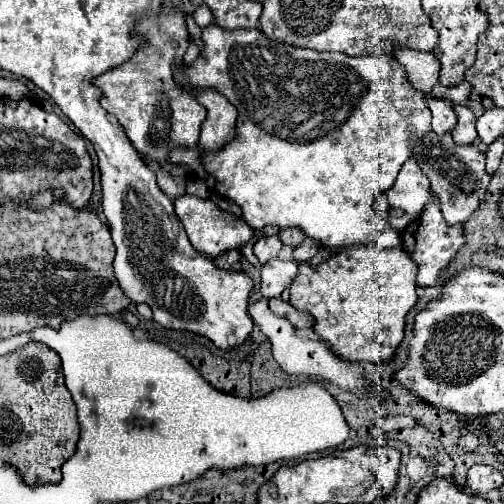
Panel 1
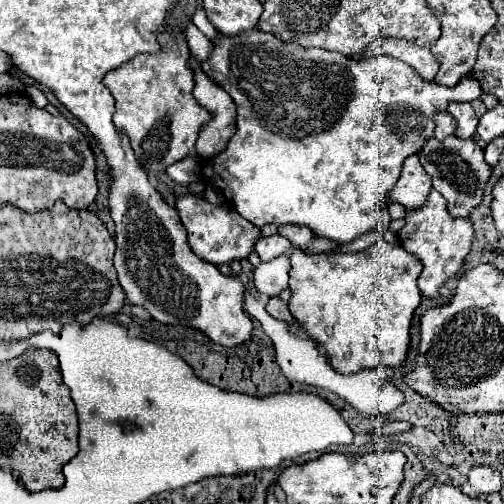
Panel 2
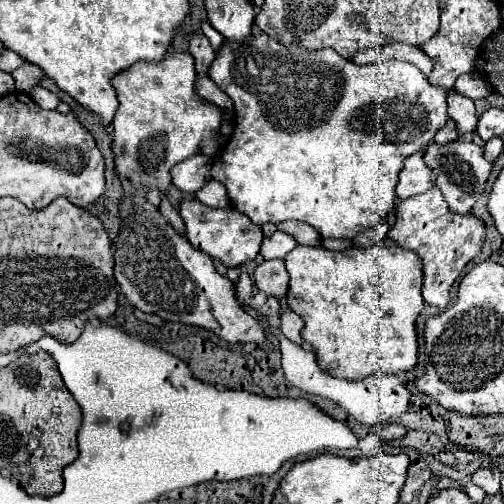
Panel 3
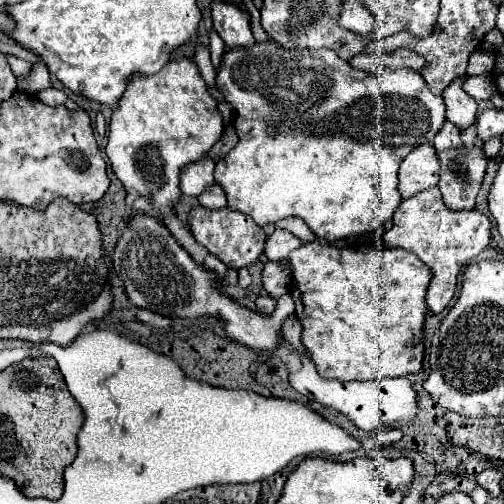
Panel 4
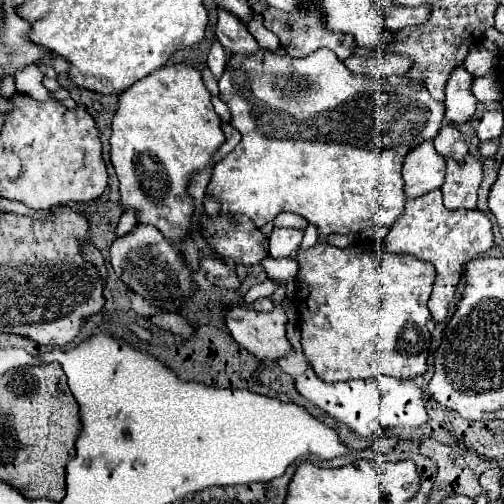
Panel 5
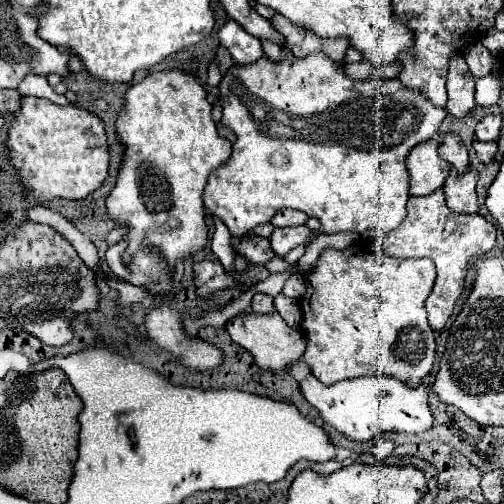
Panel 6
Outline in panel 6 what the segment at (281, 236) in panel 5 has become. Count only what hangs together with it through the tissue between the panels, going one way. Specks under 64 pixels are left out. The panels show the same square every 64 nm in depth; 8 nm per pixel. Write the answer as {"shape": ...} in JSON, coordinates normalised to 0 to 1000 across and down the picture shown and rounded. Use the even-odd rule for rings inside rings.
{"shape":[[[579,448],[579,452],[544,452],[536,468],[540,496],[552,508],[567,508],[579,492],[595,488],[615,472],[615,456],[607,448]]]}

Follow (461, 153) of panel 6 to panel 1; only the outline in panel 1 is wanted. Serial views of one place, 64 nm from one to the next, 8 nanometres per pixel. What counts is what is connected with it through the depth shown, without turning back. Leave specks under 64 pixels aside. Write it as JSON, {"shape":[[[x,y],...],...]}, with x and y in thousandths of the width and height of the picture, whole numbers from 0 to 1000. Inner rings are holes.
{"shape":[[[845,190],[845,206],[857,222],[857,258],[877,270],[885,262],[897,262],[905,250],[905,222],[901,222],[901,202],[893,198],[873,198],[861,190]]]}

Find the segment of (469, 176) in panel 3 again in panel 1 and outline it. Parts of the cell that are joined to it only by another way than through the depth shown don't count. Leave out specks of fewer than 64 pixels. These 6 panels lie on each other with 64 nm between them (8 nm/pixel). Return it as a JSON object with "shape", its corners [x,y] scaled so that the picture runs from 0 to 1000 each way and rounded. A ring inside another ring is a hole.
{"shape":[[[857,258],[833,274],[833,286],[825,286],[817,298],[817,310],[849,349],[853,377],[873,401],[885,444],[921,444],[960,397],[964,373],[972,365],[972,345],[960,337],[964,310],[944,290],[905,290],[893,266],[865,270]]]}

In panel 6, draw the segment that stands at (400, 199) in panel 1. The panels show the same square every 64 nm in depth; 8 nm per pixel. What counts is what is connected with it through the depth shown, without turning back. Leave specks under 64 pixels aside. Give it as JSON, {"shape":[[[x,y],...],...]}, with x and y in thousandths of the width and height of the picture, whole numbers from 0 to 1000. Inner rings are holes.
{"shape":[[[869,274],[845,278],[806,310],[813,341],[813,389],[841,389],[877,373],[889,349],[889,321],[869,306]]]}

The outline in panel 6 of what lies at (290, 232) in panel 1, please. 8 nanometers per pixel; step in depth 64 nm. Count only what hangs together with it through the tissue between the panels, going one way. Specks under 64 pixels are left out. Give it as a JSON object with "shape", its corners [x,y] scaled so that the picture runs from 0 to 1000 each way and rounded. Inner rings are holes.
{"shape":[[[560,417],[540,433],[544,448],[595,448],[607,444],[611,429],[603,421],[587,421],[587,417]]]}

